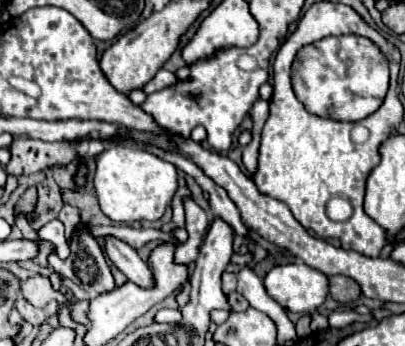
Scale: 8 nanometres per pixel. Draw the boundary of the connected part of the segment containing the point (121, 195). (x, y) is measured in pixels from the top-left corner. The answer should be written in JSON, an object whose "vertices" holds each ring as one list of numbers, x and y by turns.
{"vertices":[[111,144,97,156,93,182,101,210,113,222,159,220,177,190,177,168,147,150]]}

